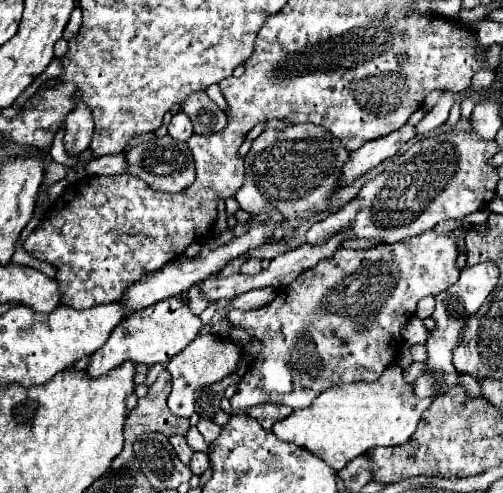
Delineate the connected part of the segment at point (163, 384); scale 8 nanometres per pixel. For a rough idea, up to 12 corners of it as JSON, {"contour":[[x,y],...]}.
{"contour":[[161,371],[125,419],[125,449],[113,469],[127,465],[135,439],[153,431],[185,435],[189,419],[167,407],[171,375]]}

